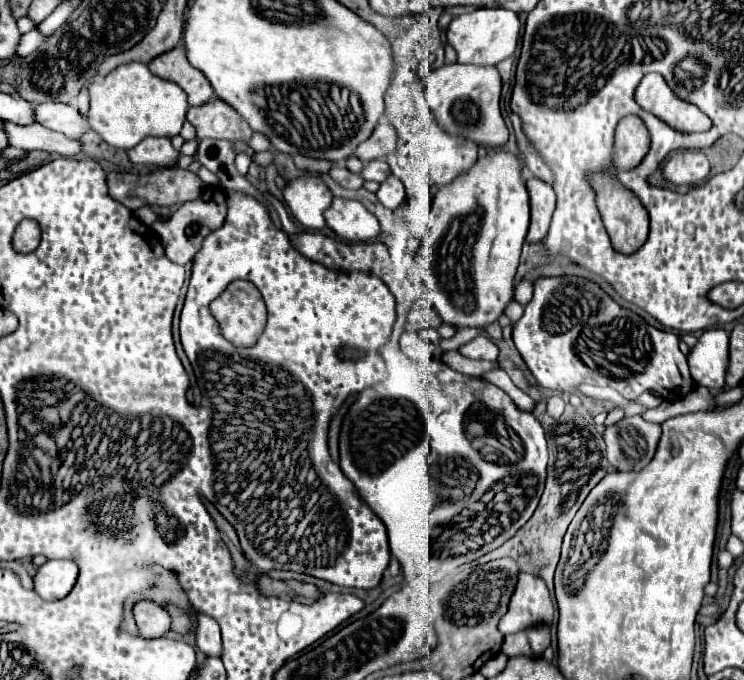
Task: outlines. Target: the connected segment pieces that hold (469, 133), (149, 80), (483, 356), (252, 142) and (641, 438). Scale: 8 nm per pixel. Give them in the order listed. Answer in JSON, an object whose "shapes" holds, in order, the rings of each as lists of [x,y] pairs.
{"shapes":[[[[444,64],[424,78],[426,100],[444,126],[446,132],[478,142],[480,146],[504,146],[508,140],[508,128],[500,116],[500,90],[502,80],[496,66],[464,66]]],[[[136,62],[122,64],[108,76],[96,78],[88,88],[88,94],[90,94],[90,110],[88,110],[90,128],[96,130],[104,138],[104,142],[122,150],[130,150],[148,136],[172,138],[180,134],[188,112],[186,94],[178,84],[166,82],[150,74],[146,64]]],[[[478,334],[470,342],[462,344],[458,348],[458,352],[462,356],[466,356],[466,358],[472,358],[472,360],[490,360],[490,362],[496,362],[496,358],[498,358],[498,346],[490,338],[482,336],[482,334]]],[[[252,134],[252,138],[248,140],[248,146],[254,150],[254,152],[262,152],[262,150],[270,150],[270,142],[264,134]]],[[[640,416],[624,418],[604,430],[604,458],[618,472],[638,472],[654,456],[660,438],[660,424],[644,422]]]]}

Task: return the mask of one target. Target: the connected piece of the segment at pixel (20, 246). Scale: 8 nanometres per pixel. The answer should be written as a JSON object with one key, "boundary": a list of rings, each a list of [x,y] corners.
{"boundary":[[[32,220],[20,222],[20,226],[16,226],[16,230],[14,230],[12,244],[14,244],[16,252],[36,250],[36,246],[40,244],[40,226],[36,226],[36,222],[32,222]]]}

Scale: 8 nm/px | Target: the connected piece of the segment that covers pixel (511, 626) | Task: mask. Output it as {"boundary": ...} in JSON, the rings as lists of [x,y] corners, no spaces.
{"boundary":[[[520,572],[508,612],[500,618],[498,630],[502,634],[514,634],[540,622],[552,622],[552,612],[552,600],[544,580],[536,574]]]}

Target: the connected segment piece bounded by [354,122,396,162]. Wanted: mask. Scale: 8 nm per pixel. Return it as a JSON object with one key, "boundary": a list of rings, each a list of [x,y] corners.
{"boundary":[[[382,122],[376,126],[376,130],[368,138],[368,142],[362,142],[356,148],[354,156],[358,156],[362,162],[370,162],[370,160],[382,158],[394,150],[396,150],[396,132],[388,130],[388,124]]]}

